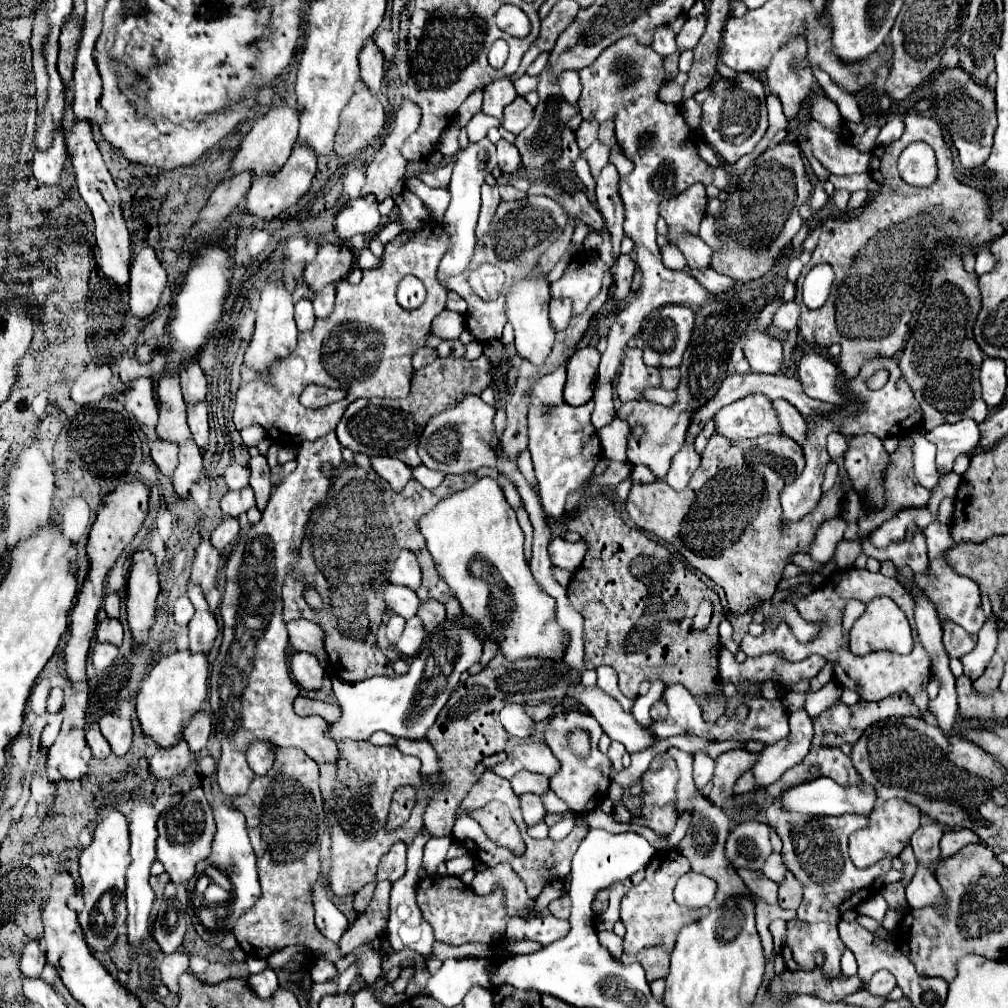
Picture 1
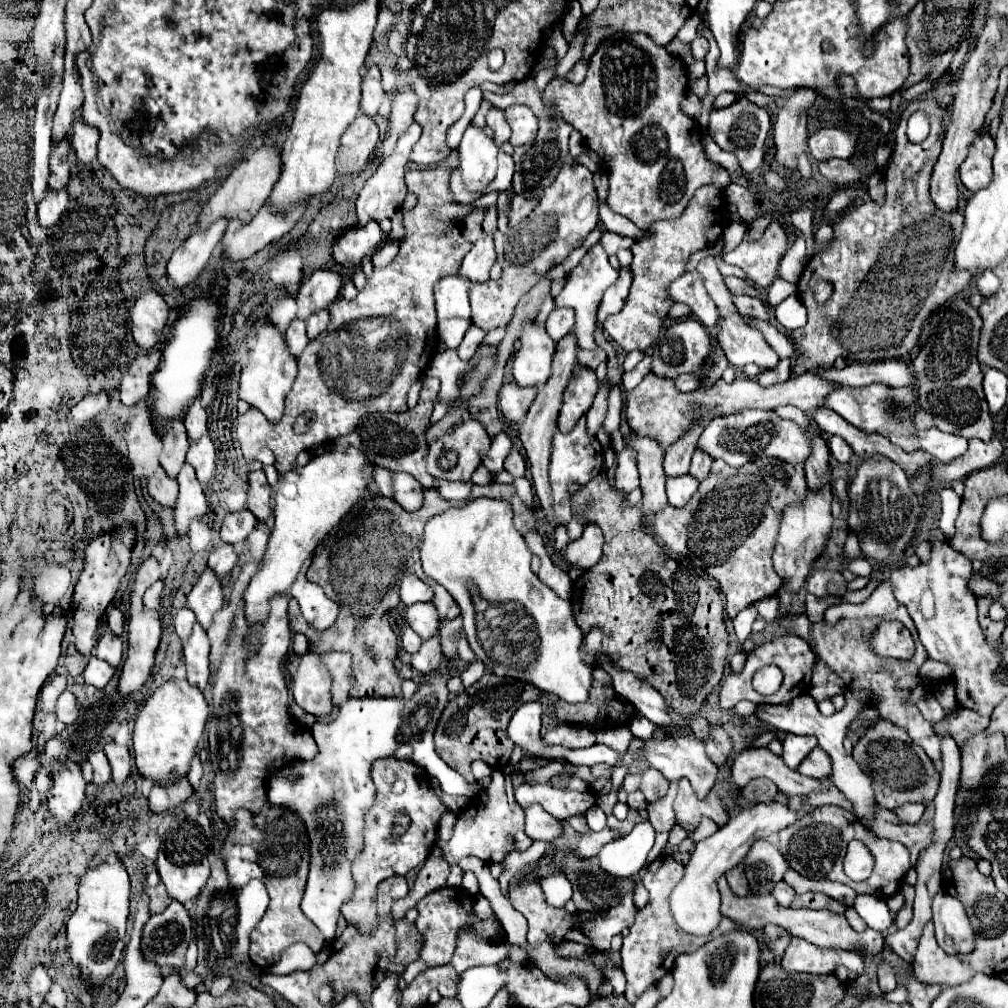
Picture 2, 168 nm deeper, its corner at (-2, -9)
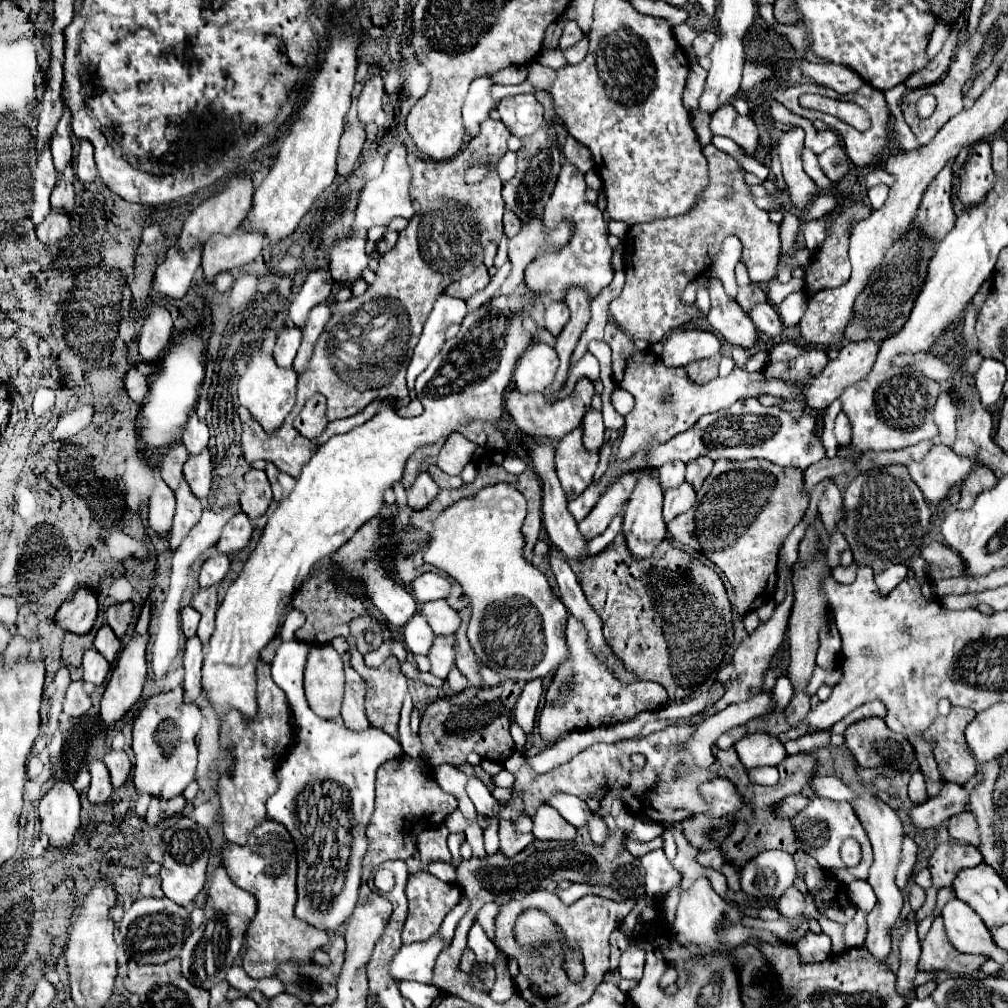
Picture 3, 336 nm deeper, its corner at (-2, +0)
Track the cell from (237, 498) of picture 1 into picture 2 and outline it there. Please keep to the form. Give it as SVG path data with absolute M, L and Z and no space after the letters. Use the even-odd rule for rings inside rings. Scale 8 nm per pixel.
M240 510L224 518L220 538L226 544L238 544L238 542L244 542L254 528L256 528L254 514L250 514L250 510Z

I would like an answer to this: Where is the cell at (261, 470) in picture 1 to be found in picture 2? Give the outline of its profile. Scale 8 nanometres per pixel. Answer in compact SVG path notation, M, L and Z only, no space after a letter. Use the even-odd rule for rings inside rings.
M256 470L248 474L248 510L256 516L258 522L264 522L272 510L270 510L270 484L266 480L264 470Z

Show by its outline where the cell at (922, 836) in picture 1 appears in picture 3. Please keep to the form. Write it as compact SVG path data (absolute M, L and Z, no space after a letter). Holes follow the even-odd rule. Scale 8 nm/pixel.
M912 917L908 921L908 929L900 941L900 971L898 971L898 993L908 995L914 991L914 975L916 975L916 963L920 957L920 941L918 941L918 921Z

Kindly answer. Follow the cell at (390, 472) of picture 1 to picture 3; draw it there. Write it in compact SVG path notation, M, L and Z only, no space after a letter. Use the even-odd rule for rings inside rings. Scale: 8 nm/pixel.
M418 473L414 483L408 489L408 507L424 509L438 495L438 485L432 481L428 473Z

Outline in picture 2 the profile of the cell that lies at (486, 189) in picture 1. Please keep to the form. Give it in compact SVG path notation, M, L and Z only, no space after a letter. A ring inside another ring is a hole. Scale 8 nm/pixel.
M480 238L478 242L474 242L472 250L462 260L458 274L470 282L488 282L490 268L494 262L496 262L496 252L492 238Z

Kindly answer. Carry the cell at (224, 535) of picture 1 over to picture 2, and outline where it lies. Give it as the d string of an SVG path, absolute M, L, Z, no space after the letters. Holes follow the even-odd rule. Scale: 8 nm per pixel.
M220 544L220 548L212 550L208 558L208 566L218 578L228 574L236 566L236 562L238 562L238 556L234 552L234 546L226 546L226 544Z

